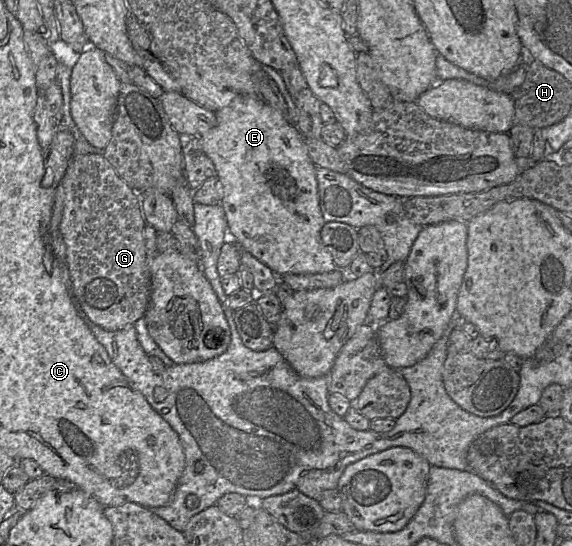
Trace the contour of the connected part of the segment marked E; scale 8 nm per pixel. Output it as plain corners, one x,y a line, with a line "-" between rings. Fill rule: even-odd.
243,95
236,97
228,106
215,112
216,125
202,134
193,138
199,138
204,152
212,160
217,178
222,188
222,199
220,204
223,206
229,228
229,240
234,242
240,249
248,251
260,262
267,265
277,276
285,274
316,274
329,273
337,267
334,263
331,253
323,246
320,239
320,231
326,221
323,218
318,195
318,184
316,178
316,165
308,154
305,139
298,131
296,126
280,112
266,104
259,96

